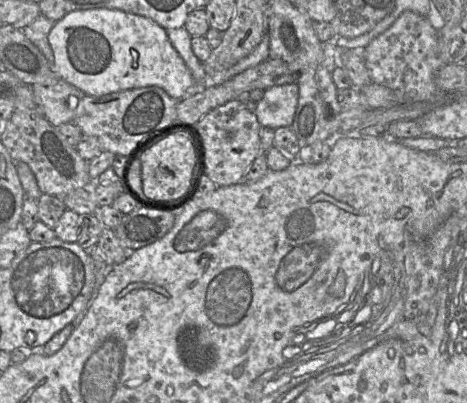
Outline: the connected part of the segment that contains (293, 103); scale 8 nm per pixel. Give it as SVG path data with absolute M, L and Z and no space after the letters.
M296 83L270 87L257 102L255 114L259 124L273 130L293 123L298 105L299 88Z

